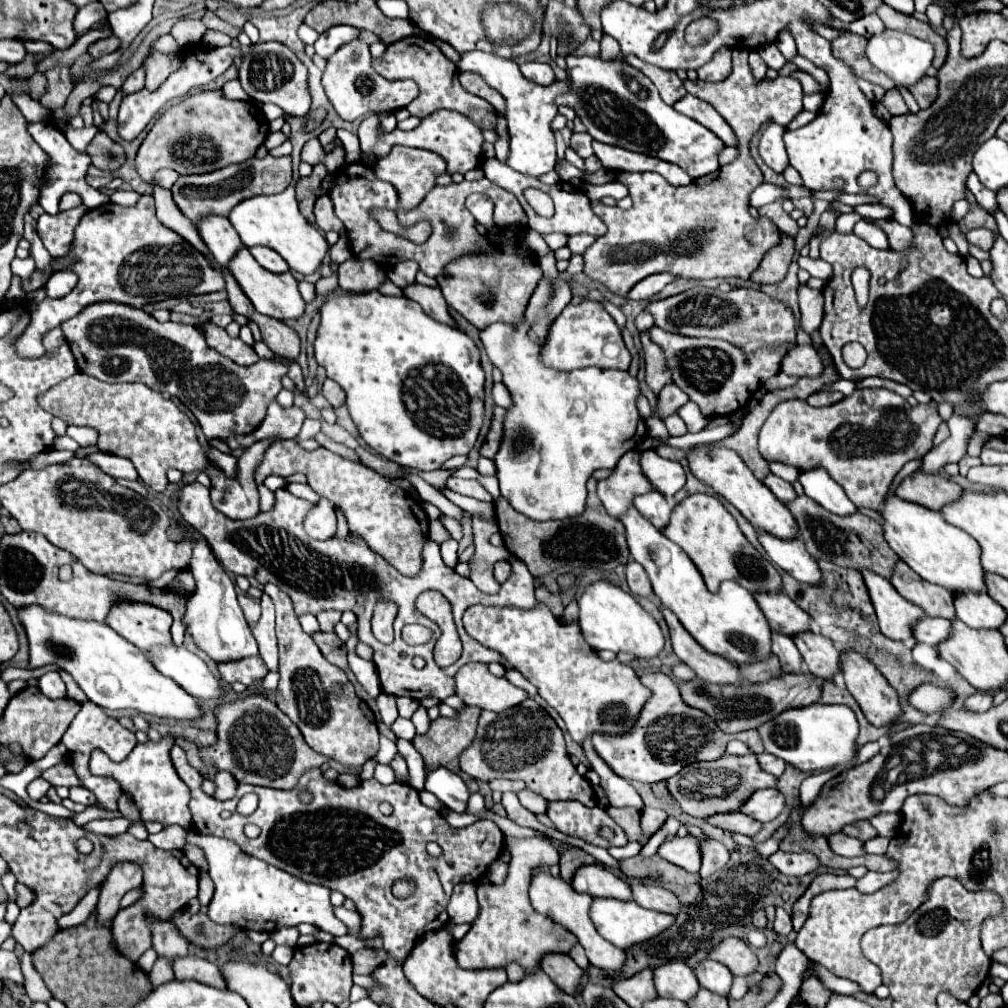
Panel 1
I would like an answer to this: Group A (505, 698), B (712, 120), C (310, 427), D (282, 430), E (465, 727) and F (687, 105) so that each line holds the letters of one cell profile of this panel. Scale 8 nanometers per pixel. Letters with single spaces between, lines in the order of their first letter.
A
B F
C
D
E

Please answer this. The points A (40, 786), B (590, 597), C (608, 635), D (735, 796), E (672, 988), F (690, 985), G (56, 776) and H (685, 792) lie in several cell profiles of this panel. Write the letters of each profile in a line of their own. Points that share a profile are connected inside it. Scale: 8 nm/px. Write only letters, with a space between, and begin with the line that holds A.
A
B C
D H
E F
G

